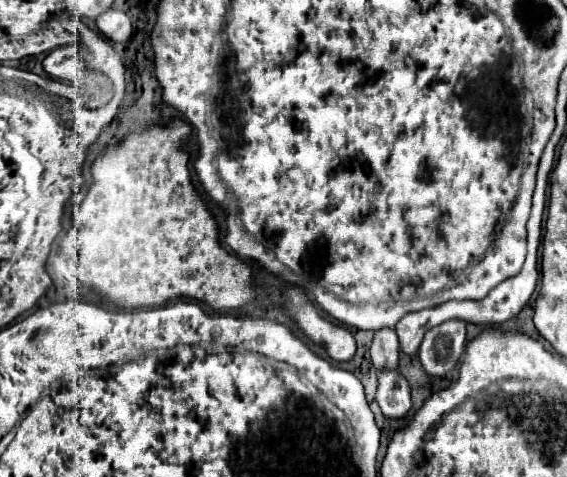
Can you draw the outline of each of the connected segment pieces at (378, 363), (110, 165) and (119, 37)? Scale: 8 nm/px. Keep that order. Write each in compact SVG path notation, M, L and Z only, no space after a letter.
M381 329L375 333L371 345L371 363L377 373L399 367L399 341L393 329Z
M179 118L169 125L135 131L121 143L121 153L105 153L95 161L97 165L93 165L91 187L75 217L77 229L73 235L79 251L75 279L97 289L111 305L139 309L159 307L177 297L193 297L209 303L215 311L223 311L237 309L255 299L255 289L251 287L251 267L229 255L219 245L217 223L205 209L205 201L191 185L190 163L188 167L191 159L186 151L191 133L191 126Z
M109 9L109 11L105 11L103 15L99 15L99 17L95 19L95 23L97 23L99 31L101 31L107 39L111 39L111 41L115 41L115 43L125 43L125 41L129 41L131 35L133 35L131 19L129 19L123 11Z

